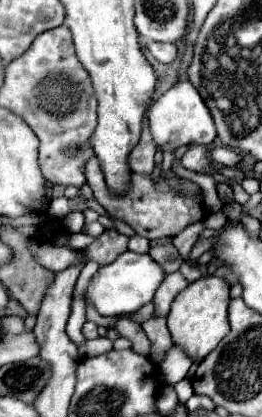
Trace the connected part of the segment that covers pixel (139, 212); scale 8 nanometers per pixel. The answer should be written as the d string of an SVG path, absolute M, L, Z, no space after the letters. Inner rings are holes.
M91 157L87 163L85 163L85 179L89 183L89 187L93 189L93 195L97 197L97 201L103 205L103 209L117 217L117 219L123 219L125 223L129 223L137 235L143 235L147 237L149 241L153 239L159 239L159 237L175 237L179 231L183 231L187 225L195 223L195 221L203 221L205 217L205 207L203 207L203 199L197 197L183 197L183 195L177 195L169 185L167 181L161 177L159 183L155 185L153 179L149 175L139 175L139 173L133 173L133 179L131 179L131 189L127 195L119 197L115 193L111 193L105 185L105 179L103 179L103 171L99 167L99 161L95 157Z

